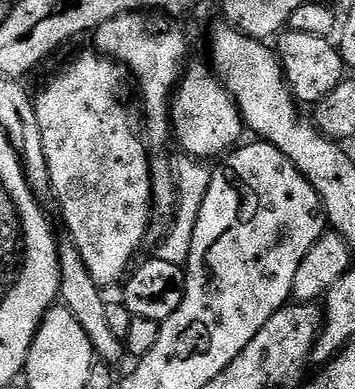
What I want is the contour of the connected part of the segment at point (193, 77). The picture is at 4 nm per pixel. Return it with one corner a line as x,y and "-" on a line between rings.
210,65
190,66
182,71
169,107
169,126
173,131
173,138
175,134
176,140
179,141
178,149
184,154
190,154
192,158
222,159
244,141
243,115
239,112
239,105

